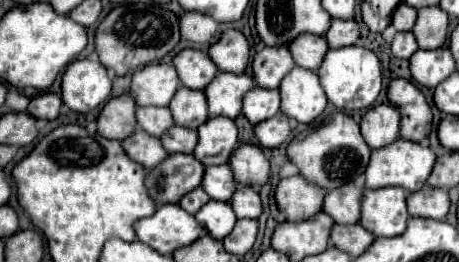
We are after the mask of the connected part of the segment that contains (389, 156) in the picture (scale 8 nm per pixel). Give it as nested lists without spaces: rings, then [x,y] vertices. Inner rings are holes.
[[[397,138],[389,146],[377,148],[371,152],[371,162],[365,170],[365,188],[385,188],[385,186],[399,186],[405,188],[407,192],[415,192],[425,186],[433,164],[435,164],[435,154],[429,146]]]

